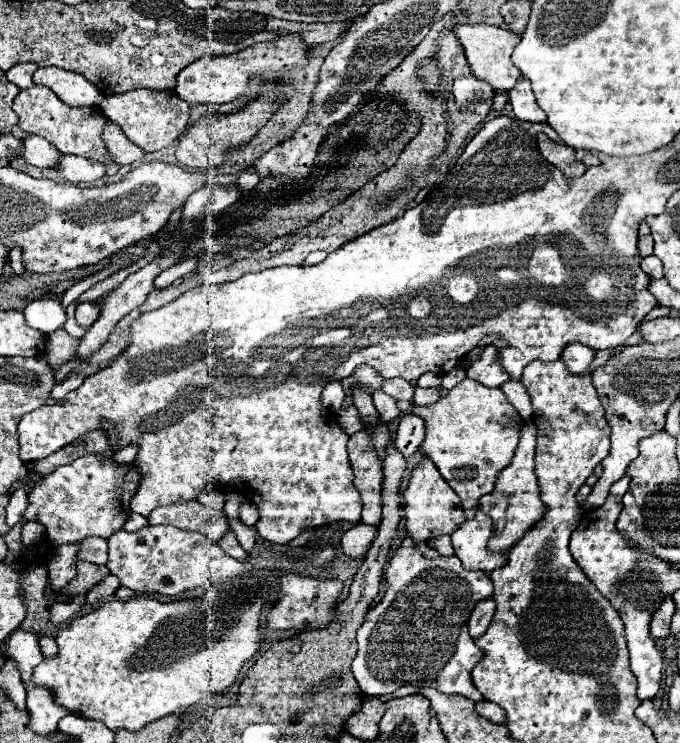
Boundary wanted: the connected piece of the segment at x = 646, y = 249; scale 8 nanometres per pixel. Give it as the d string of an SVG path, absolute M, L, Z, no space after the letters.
M646 222L640 224L640 238L638 238L638 252L640 256L650 256L654 250L654 242L652 242L652 234L650 234L650 228Z

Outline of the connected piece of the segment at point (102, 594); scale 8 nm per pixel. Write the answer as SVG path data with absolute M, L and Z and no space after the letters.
M110 574L110 576L106 576L102 582L98 582L96 586L90 588L90 592L86 594L86 602L88 602L88 604L96 604L96 602L104 600L106 596L112 596L118 588L120 588L120 580Z

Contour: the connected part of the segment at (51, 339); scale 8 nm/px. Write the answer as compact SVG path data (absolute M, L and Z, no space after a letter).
M64 328L52 332L48 336L48 344L46 344L48 364L56 368L60 364L67 363L72 356L76 356L78 344L80 344L80 338L72 338Z

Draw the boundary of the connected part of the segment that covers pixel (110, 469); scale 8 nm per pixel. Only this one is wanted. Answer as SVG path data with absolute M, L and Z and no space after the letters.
M100 454L80 456L72 464L56 468L50 476L38 478L28 494L24 522L40 522L54 546L82 542L92 536L108 540L114 532L122 530L128 520L130 500L136 494L140 480L142 474L136 462L120 464L114 456L106 458Z

